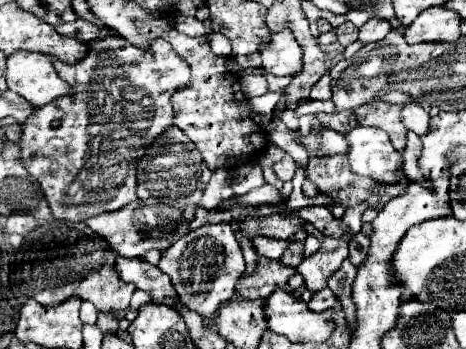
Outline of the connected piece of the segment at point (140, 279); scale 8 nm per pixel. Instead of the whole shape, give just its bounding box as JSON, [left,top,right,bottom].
[116,256,174,306]

